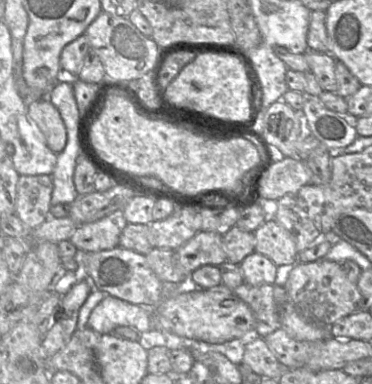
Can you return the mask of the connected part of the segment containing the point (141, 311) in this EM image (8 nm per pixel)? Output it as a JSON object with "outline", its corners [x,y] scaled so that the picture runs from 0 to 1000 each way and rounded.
{"outline":[[[285,768],[245,813],[234,852],[266,872],[296,870],[317,849],[395,865],[414,857],[403,805]]]}

